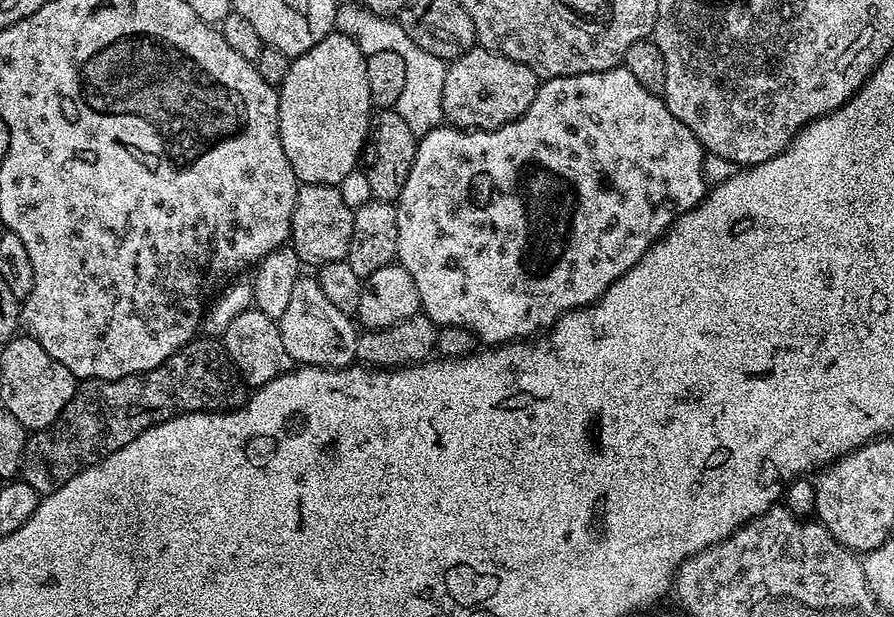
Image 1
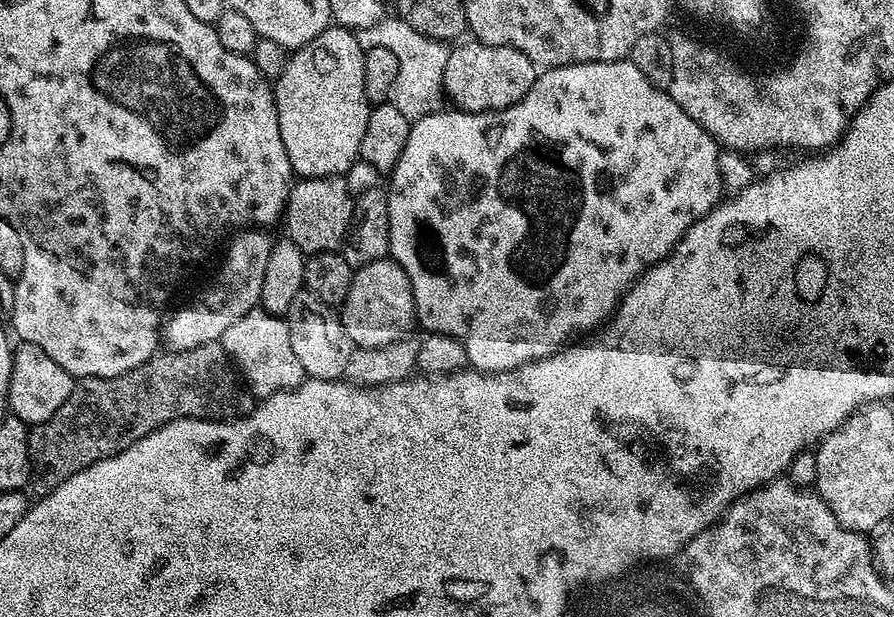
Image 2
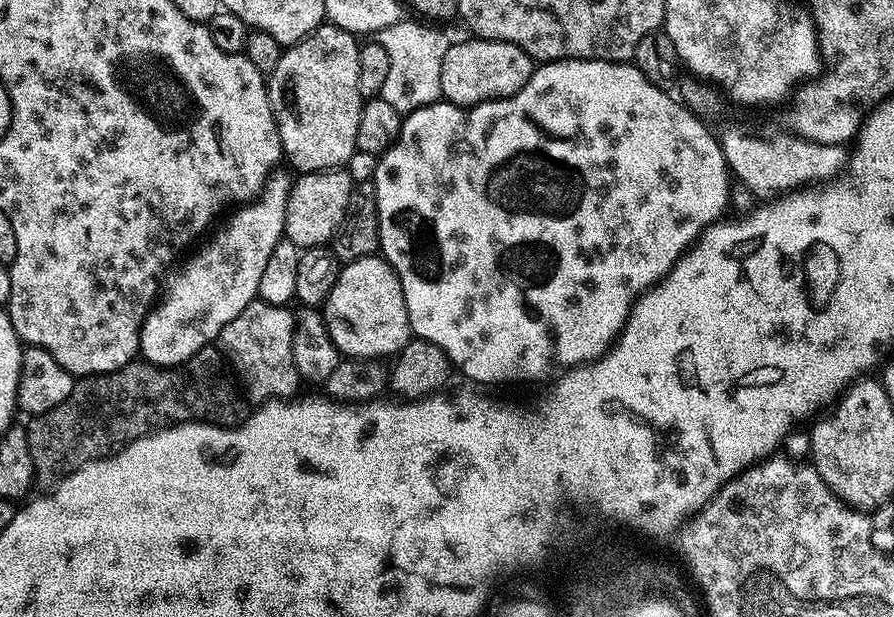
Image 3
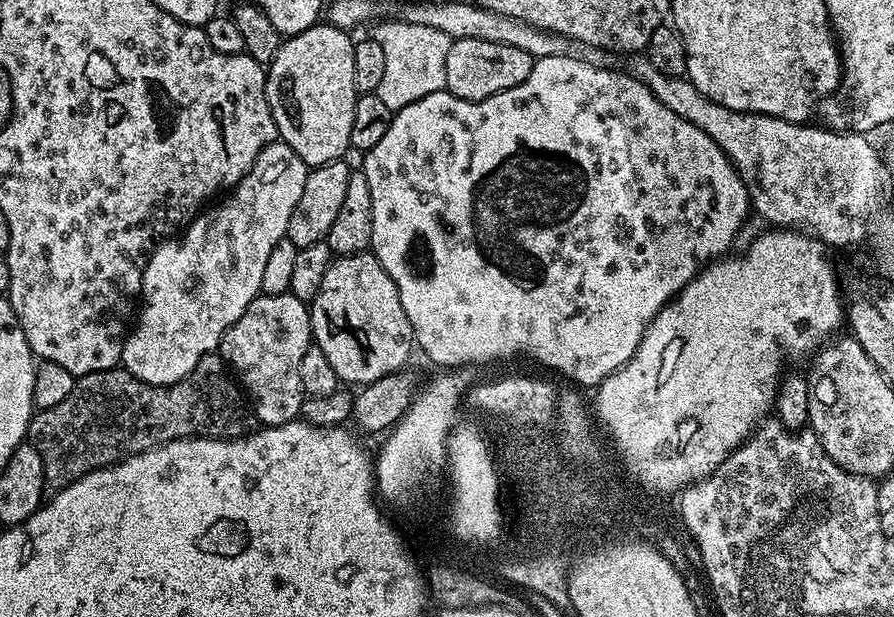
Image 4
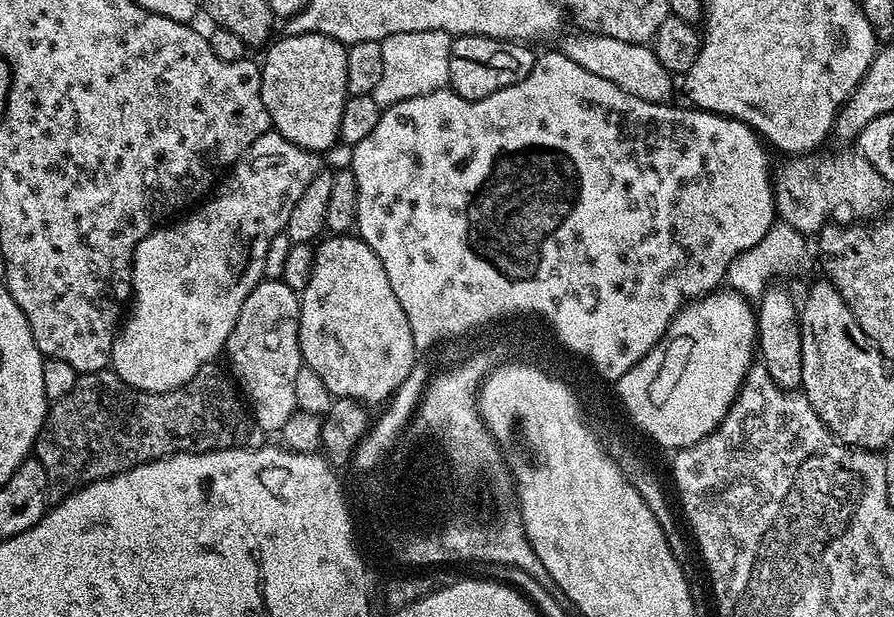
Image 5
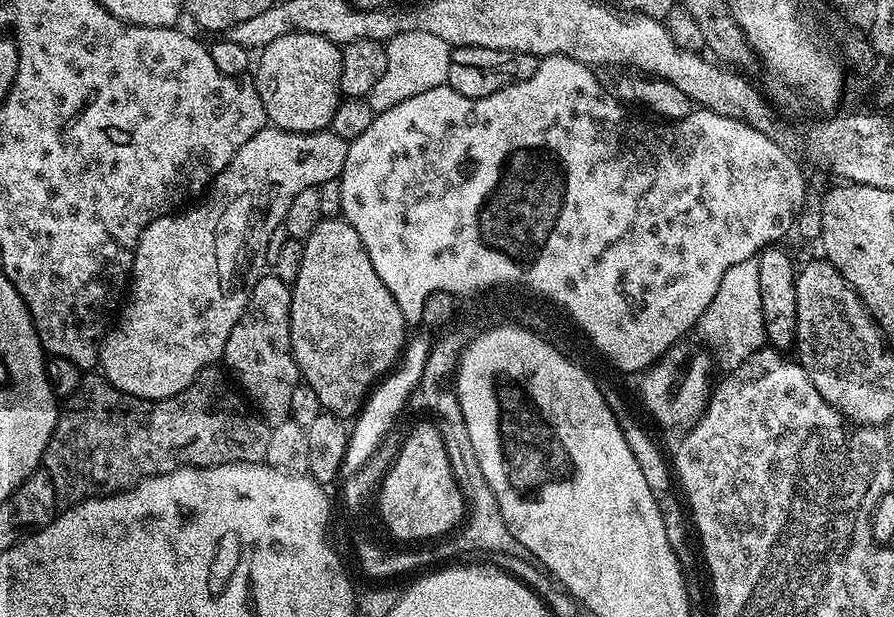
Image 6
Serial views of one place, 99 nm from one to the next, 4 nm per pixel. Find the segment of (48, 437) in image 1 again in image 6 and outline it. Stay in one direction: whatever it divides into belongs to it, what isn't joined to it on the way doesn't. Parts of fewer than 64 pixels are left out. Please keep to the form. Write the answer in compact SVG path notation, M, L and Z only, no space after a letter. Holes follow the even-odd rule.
M216 366L204 368L190 386L161 400L126 394L100 374L85 375L76 393L63 401L56 417L54 434L44 451L42 468L54 482L57 501L73 505L93 496L111 496L113 492L132 488L139 480L179 468L261 463L270 443L271 427L267 420L249 407L245 397L230 383L229 377L218 369Z

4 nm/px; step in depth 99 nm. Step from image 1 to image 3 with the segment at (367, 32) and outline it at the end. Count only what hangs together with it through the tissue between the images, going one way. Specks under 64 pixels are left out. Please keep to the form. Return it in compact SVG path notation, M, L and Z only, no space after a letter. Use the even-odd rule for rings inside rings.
M406 18L374 34L375 43L383 46L386 54L390 54L390 71L382 85L379 99L390 102L390 106L394 106L394 110L402 114L425 108L428 104L437 103L441 99L442 58L446 58L450 37L440 29L442 27L431 28L428 24L431 23Z

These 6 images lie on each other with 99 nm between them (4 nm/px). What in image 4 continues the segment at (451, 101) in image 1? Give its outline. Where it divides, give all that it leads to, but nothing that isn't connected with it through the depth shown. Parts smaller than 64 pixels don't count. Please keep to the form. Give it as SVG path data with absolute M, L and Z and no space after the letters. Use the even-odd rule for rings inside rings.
M478 38L453 40L450 50L446 54L446 82L445 89L463 100L485 100L502 90L510 90L518 86L518 82L526 82L526 74L530 74L534 57L526 54L526 50L517 50L514 46L506 46L502 42L486 42Z

